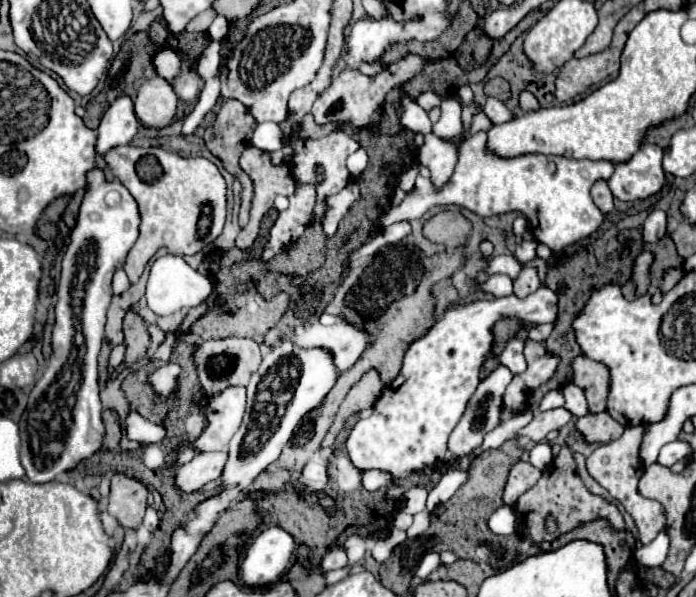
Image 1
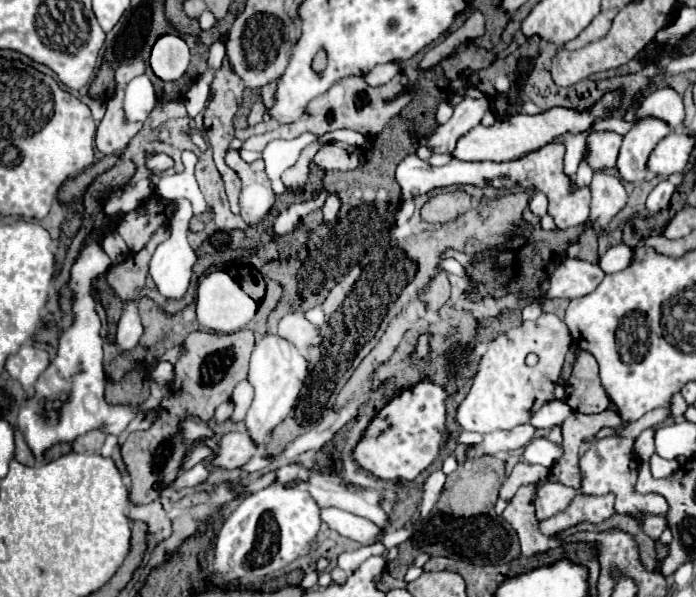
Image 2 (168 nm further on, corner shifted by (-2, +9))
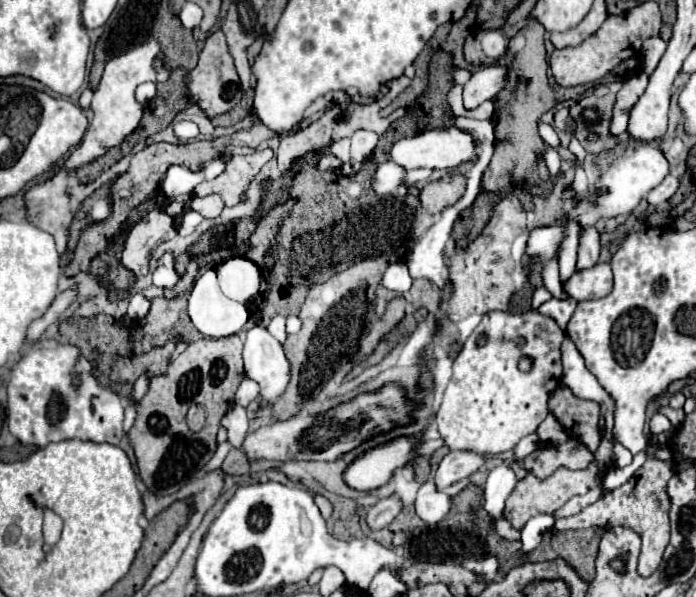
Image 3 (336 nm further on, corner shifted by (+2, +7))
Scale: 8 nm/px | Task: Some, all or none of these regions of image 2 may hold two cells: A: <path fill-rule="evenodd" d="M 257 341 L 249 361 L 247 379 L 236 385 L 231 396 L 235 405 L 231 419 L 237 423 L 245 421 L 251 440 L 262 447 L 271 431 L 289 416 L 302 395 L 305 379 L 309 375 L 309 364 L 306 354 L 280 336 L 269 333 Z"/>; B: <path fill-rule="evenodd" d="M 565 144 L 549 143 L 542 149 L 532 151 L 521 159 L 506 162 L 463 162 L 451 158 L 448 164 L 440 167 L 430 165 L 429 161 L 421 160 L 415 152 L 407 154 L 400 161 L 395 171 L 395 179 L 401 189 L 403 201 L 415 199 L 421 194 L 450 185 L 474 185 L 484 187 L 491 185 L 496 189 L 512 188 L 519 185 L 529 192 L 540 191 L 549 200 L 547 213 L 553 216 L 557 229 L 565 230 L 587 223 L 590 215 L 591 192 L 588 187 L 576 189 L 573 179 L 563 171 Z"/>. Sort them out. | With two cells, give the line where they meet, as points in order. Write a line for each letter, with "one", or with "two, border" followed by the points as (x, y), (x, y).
A: two, border (247, 378), (252, 388), (252, 399), (244, 416), (245, 420)
B: one

